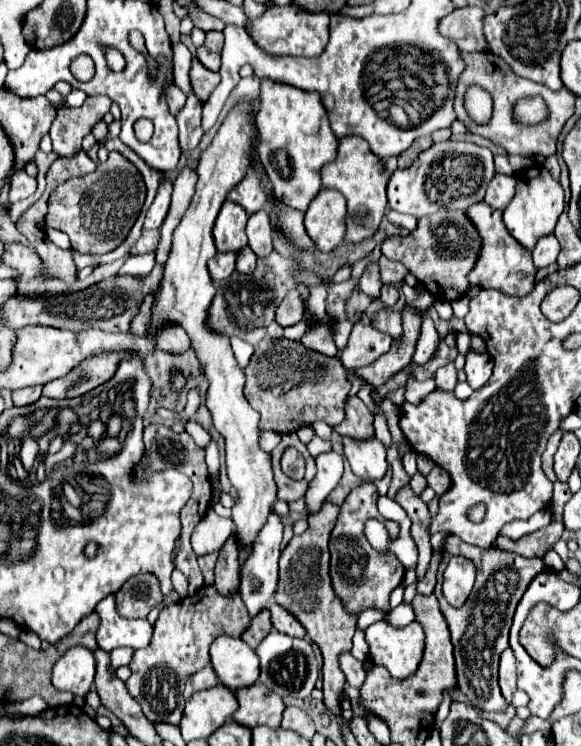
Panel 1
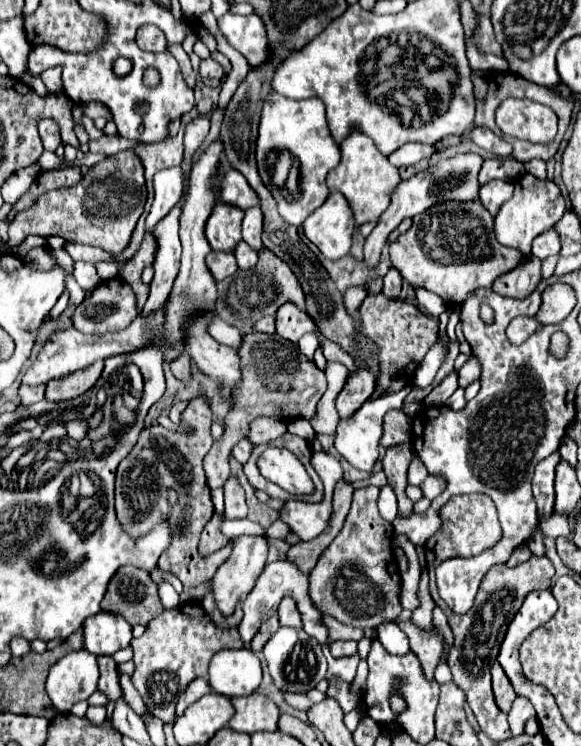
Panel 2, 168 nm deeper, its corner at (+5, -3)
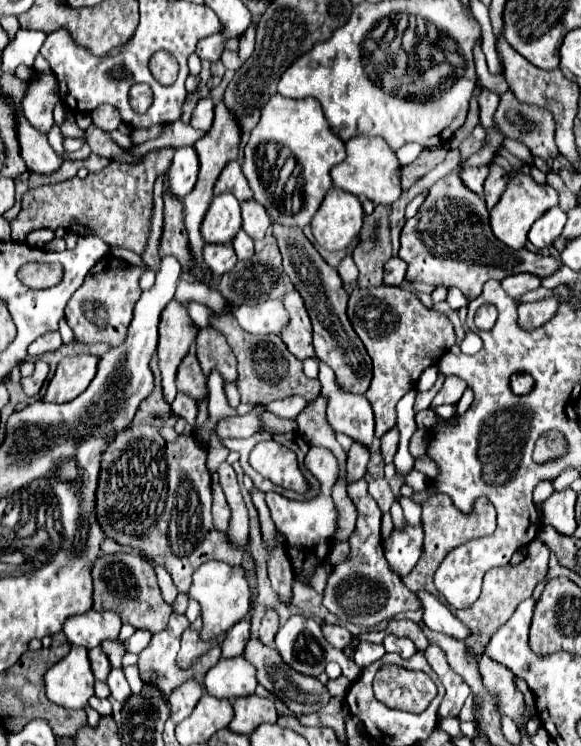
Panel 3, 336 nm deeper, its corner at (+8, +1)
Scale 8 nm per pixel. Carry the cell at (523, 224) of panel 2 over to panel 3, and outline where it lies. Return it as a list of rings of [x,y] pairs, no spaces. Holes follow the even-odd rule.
[[[517,172],[511,180],[507,190],[503,192],[501,200],[497,202],[497,206],[491,210],[491,228],[493,234],[507,244],[513,250],[519,250],[525,246],[527,242],[527,232],[533,226],[535,220],[539,220],[547,210],[551,210],[553,206],[559,204],[559,194],[555,188],[551,188],[549,184],[537,184],[529,174]]]

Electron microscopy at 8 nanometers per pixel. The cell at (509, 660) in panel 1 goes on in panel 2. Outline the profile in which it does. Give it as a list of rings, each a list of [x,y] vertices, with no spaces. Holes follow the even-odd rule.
[[[498,662],[492,664],[492,690],[494,690],[494,700],[498,704],[498,708],[508,714],[512,708],[512,702],[516,700],[516,692],[508,680],[508,676],[504,674],[502,666]]]

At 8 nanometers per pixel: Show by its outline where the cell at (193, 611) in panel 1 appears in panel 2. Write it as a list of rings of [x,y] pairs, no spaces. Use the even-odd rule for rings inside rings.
[[[188,602],[160,614],[140,638],[132,640],[132,648],[136,662],[132,682],[136,690],[154,716],[174,722],[174,708],[180,694],[192,680],[208,678],[208,664],[216,652],[240,648],[240,634],[238,628],[216,628],[200,604]]]

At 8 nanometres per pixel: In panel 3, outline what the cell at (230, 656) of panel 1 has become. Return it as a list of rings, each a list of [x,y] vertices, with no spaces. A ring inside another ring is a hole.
[[[245,656],[221,658],[209,674],[205,674],[205,690],[217,698],[239,698],[251,696],[257,686],[255,666],[247,662]]]

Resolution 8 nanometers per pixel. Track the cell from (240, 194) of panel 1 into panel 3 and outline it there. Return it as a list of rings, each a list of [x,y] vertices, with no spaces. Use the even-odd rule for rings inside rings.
[[[237,160],[229,162],[215,182],[215,194],[223,194],[223,192],[231,192],[241,202],[253,198],[253,190],[249,188],[249,182]]]

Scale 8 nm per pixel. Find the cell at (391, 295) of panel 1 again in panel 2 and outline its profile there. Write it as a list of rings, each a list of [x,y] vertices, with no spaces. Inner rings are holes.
[[[390,268],[390,272],[384,276],[384,294],[390,298],[398,298],[402,290],[402,274],[396,268]]]

